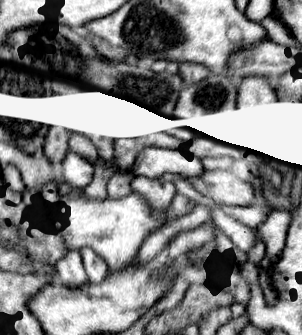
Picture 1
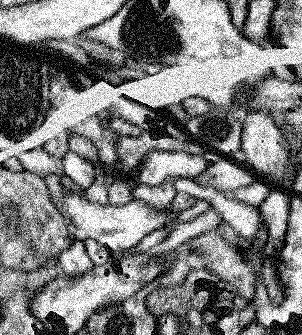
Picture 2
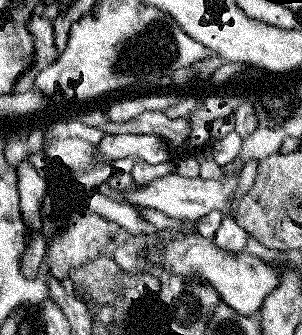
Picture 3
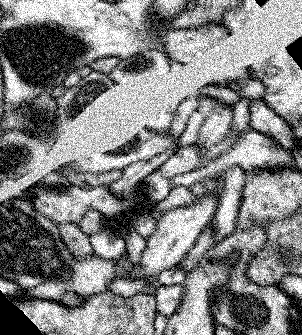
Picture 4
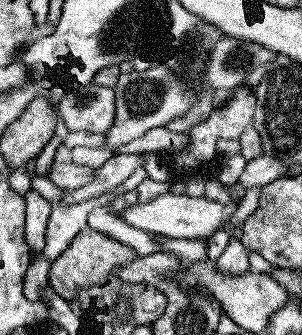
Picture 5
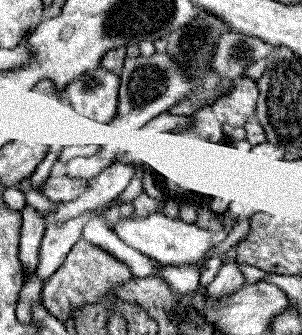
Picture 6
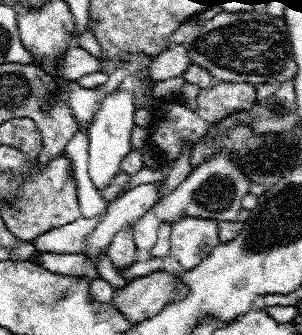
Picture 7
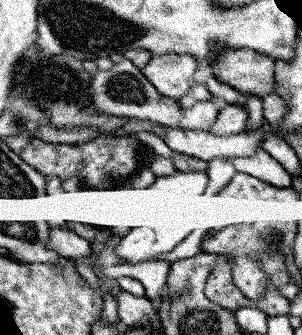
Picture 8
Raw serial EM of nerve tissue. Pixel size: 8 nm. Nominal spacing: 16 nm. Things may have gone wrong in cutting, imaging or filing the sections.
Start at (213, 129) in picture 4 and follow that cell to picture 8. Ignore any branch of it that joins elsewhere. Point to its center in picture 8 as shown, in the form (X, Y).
(232, 119)

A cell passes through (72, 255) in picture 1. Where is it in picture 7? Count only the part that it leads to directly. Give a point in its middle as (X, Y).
(76, 63)

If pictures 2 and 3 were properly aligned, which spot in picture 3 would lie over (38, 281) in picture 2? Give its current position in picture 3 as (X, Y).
(267, 257)

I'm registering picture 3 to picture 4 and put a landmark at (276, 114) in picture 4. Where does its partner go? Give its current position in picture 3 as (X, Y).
(20, 196)

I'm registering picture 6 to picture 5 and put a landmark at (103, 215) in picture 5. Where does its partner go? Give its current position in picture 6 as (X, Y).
(99, 228)

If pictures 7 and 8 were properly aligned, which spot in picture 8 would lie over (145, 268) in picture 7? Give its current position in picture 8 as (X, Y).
(225, 91)

